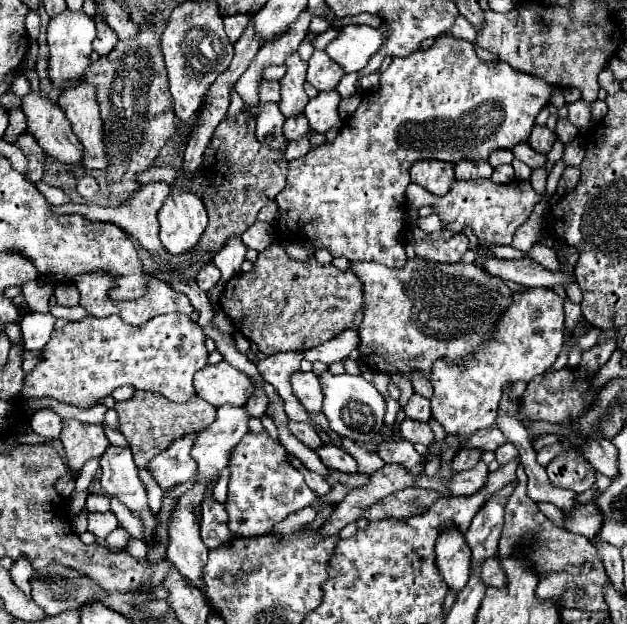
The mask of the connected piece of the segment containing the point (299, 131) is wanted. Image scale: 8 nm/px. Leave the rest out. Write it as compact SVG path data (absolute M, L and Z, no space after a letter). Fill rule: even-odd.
M296 114L292 118L286 118L286 122L284 122L284 136L286 136L286 140L300 138L308 130L310 130L310 126L308 126L308 120L306 120L304 114Z

